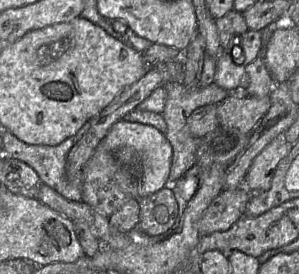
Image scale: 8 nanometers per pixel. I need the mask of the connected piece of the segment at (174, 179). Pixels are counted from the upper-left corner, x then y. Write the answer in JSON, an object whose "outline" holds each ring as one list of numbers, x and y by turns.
{"outline":[[168,82,164,88,167,91,167,99,164,111,161,115,164,117,167,125,166,138,170,142,173,150,168,177,173,186,171,189,174,190,177,186,177,182,181,180,184,177,184,174,197,163,196,151,200,146,200,140,202,139,193,137,190,134,187,126,187,119,198,108,207,105,216,105,221,102,230,94,230,92,217,85,215,82,206,87,199,87,198,85,195,88,186,88,180,83]]}

